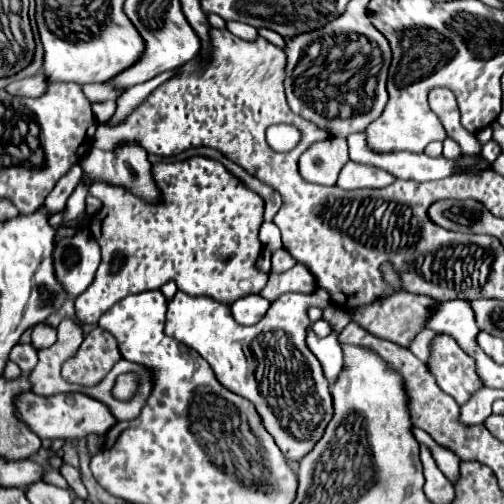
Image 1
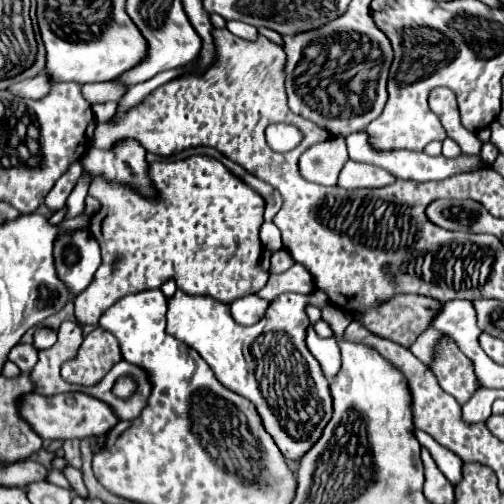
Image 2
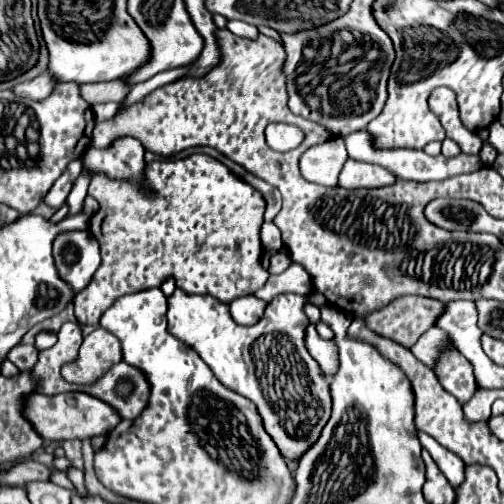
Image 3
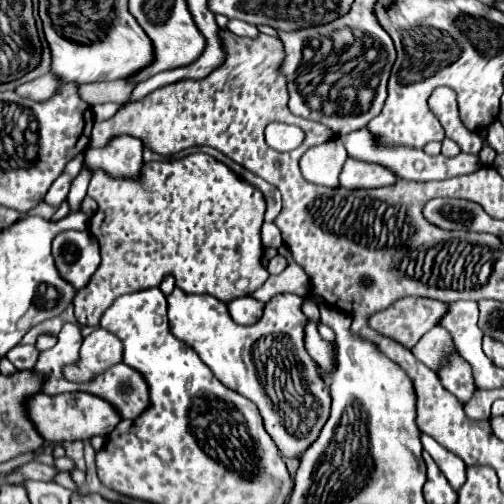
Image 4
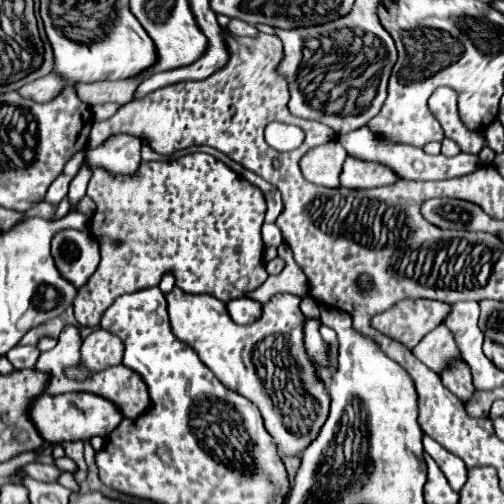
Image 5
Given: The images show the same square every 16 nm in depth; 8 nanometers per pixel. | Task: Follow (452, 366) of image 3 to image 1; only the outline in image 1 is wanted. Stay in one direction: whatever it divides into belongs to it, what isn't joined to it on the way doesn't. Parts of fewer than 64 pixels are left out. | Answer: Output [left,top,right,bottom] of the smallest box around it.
[428,332,484,406]

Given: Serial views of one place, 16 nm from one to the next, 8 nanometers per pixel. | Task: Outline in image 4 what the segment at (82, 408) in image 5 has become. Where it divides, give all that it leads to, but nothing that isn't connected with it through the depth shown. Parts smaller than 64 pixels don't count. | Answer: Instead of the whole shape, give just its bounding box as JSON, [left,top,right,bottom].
[26,392,120,442]

